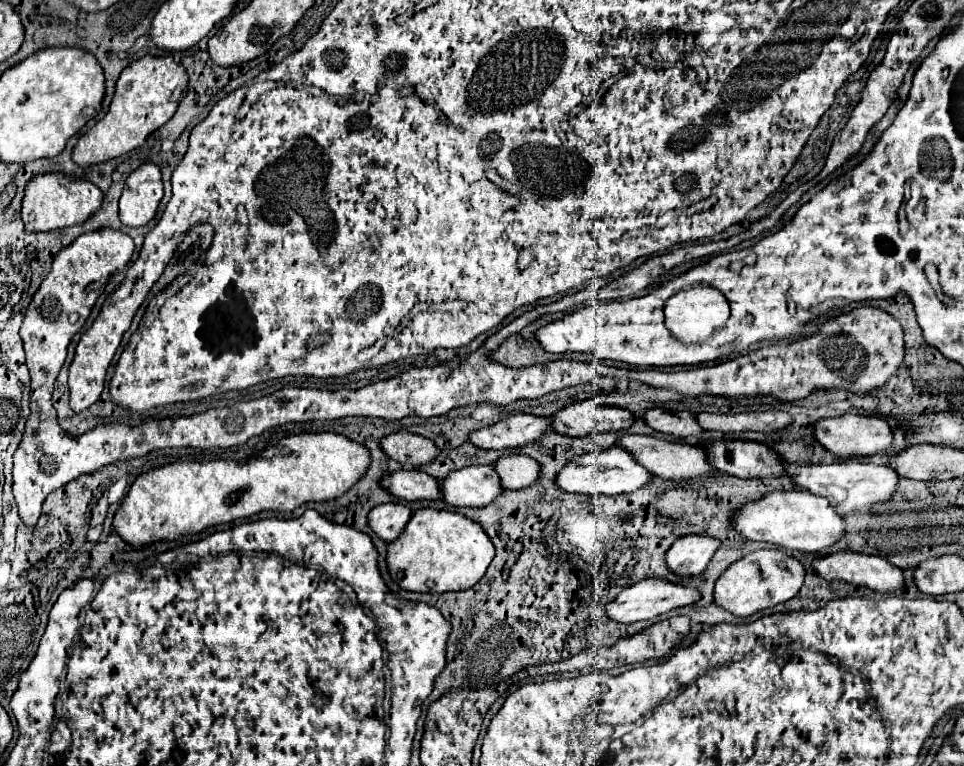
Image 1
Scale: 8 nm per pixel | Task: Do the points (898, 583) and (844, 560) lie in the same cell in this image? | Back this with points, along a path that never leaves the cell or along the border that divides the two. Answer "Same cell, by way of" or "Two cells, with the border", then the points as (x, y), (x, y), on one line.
Same cell, by way of (871, 575)

